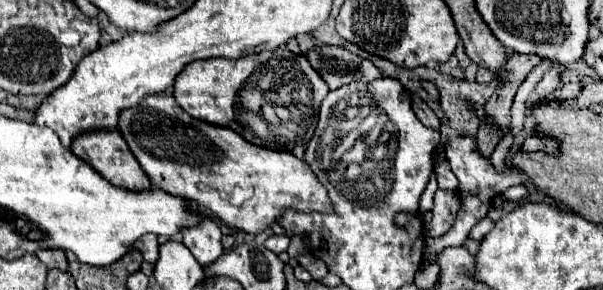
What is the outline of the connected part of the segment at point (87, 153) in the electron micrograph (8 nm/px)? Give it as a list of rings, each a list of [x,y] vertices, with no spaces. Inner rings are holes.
[[[118,130],[86,132],[86,134],[82,134],[74,140],[72,152],[78,158],[82,158],[86,164],[96,168],[96,172],[100,172],[110,184],[114,184],[118,188],[128,188],[132,192],[142,192],[142,190],[152,190],[154,188],[152,182],[148,180],[146,172],[142,170],[142,166],[134,158],[134,154],[130,154],[130,148],[126,146],[126,140],[122,138],[122,134]]]

